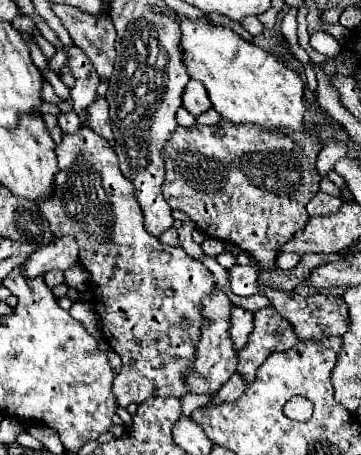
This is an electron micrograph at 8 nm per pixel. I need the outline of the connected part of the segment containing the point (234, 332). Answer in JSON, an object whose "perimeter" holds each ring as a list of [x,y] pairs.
{"perimeter":[[[232,307],[230,311],[230,329],[228,329],[228,335],[234,343],[234,349],[240,351],[246,341],[248,341],[248,335],[252,333],[254,329],[254,323],[252,323],[252,313],[242,309],[242,307]]]}

